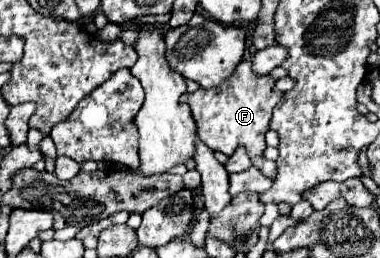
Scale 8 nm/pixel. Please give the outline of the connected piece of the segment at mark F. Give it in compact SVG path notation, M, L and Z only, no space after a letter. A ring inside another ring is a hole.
M242 61L232 77L218 85L212 91L196 91L196 93L184 93L180 101L184 101L198 127L200 139L212 149L220 151L224 155L232 155L240 145L248 149L248 157L262 155L266 149L264 135L268 131L272 109L276 103L280 103L282 93L272 91L274 81L270 77L258 77L252 73L252 65L248 61Z

